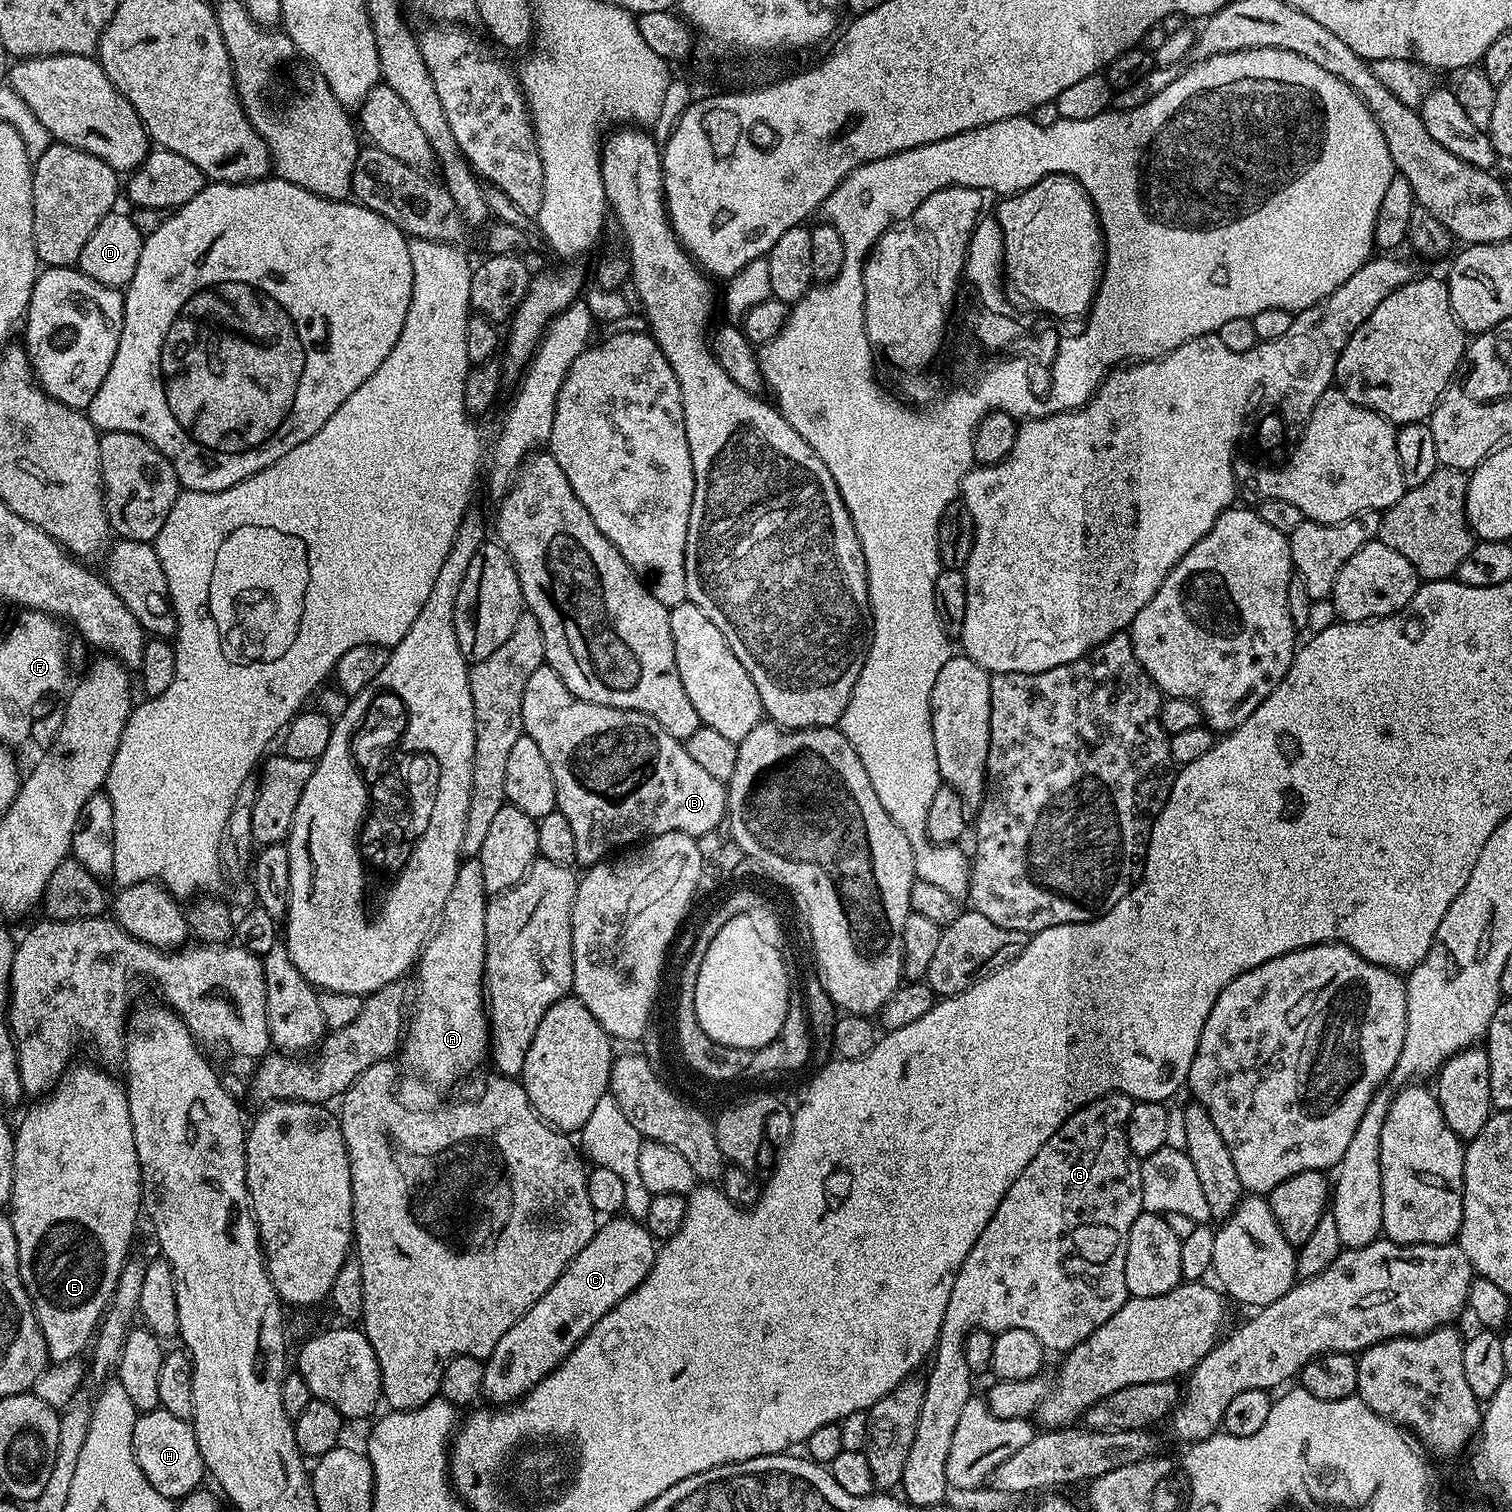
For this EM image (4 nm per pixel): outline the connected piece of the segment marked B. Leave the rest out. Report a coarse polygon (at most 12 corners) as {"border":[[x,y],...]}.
{"border":[[547,666],[523,735],[587,870],[717,831],[725,781],[654,718],[580,700]]}

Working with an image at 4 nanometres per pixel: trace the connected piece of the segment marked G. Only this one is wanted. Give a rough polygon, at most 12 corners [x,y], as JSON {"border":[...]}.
{"border":[[1133,1103],[1072,1112],[1014,1178],[946,1302],[900,1479],[948,1488],[964,1339],[1067,1354],[1129,1300]]}

